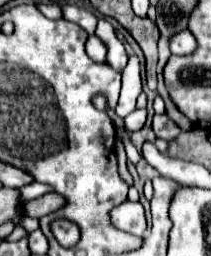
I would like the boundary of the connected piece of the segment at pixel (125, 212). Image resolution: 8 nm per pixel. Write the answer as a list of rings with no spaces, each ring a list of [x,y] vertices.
[[[125,201],[125,203],[117,205],[117,207],[113,207],[109,217],[111,217],[111,225],[113,227],[117,227],[119,231],[137,235],[137,237],[141,237],[145,233],[145,229],[147,229],[145,213],[143,213],[143,205],[141,203]]]

